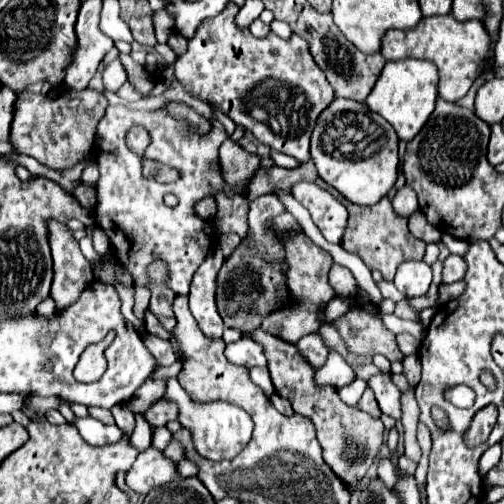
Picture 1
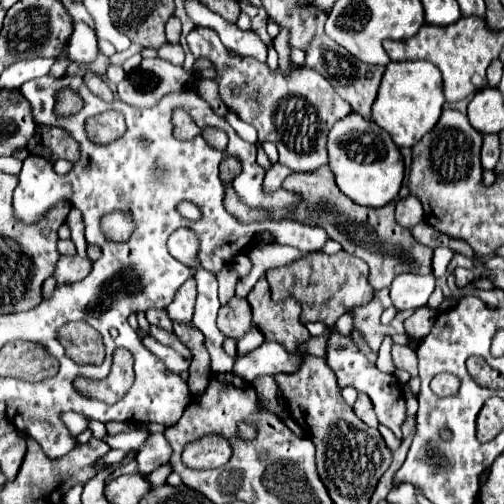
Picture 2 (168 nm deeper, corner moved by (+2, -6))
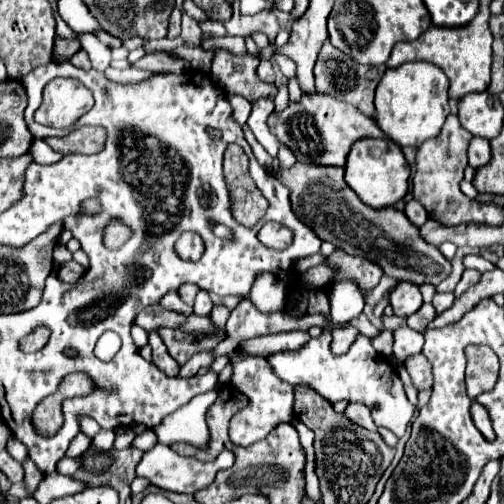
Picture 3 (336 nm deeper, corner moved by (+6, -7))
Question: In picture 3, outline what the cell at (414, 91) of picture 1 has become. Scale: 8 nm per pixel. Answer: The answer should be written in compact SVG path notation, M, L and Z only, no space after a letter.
M412 61L412 63L404 63L396 69L386 69L382 81L376 87L376 123L378 127L390 137L394 139L394 143L398 143L400 147L420 147L426 139L432 139L440 133L446 117L450 115L450 107L448 107L448 77L446 73L426 61Z

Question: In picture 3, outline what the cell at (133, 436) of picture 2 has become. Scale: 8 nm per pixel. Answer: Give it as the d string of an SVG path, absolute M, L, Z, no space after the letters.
M218 381L216 387L208 393L196 395L190 403L186 403L184 407L180 407L176 413L168 415L160 427L156 427L156 435L160 443L172 445L172 443L190 443L196 445L198 449L206 449L208 439L206 437L206 411L208 407L216 401L218 393L220 393L222 383Z

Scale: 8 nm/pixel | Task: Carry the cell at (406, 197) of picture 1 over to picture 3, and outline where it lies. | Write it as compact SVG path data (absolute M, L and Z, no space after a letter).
M410 201L410 203L406 205L406 215L408 215L408 219L410 219L416 227L422 227L422 225L426 223L426 219L428 219L428 211L426 211L420 203L416 203L416 201Z

